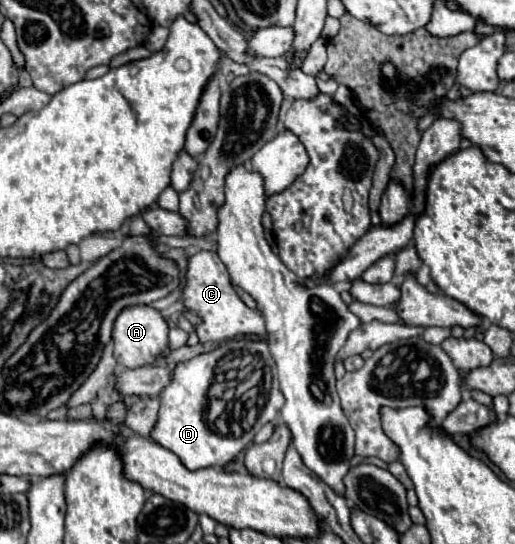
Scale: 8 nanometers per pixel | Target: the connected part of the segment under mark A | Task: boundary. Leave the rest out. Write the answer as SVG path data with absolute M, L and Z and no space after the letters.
M134 305L126 307L112 329L114 339L114 357L120 365L128 369L138 369L144 365L156 365L160 357L168 351L168 325L162 319L160 311L148 307L148 305Z

